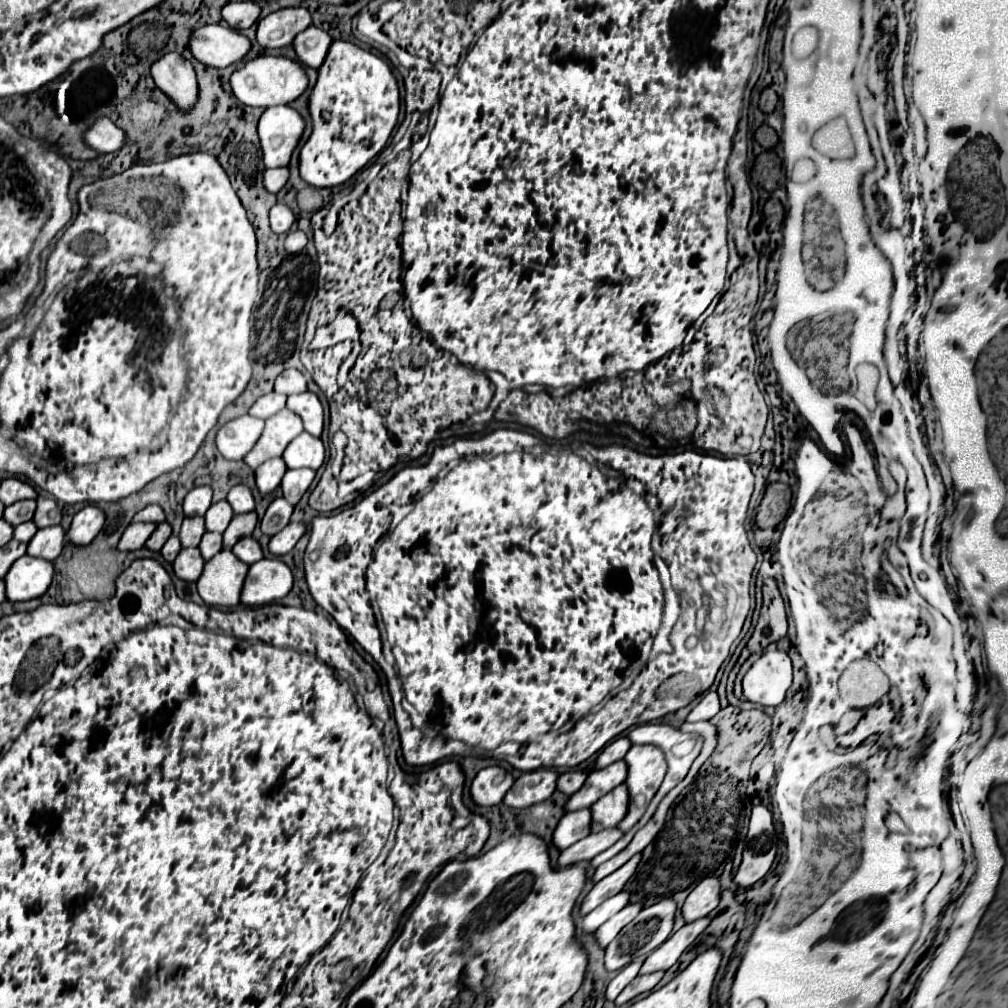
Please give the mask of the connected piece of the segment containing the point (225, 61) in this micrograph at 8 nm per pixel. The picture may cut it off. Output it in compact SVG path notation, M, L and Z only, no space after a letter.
M205 24L189 36L189 50L197 62L211 68L225 68L239 62L251 44L249 40L223 24Z

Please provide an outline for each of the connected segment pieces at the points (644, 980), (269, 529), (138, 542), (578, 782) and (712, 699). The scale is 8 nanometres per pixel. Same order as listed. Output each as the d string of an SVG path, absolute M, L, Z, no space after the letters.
M659 970L659 972L653 972L653 974L645 974L645 976L637 976L617 998L615 998L615 1006L623 1006L623 1004L627 1004L629 1000L633 1000L633 998L637 998L639 994L645 994L645 992L651 992L657 984L659 984L659 980L663 978L663 972Z
M275 498L261 520L261 532L267 536L275 536L289 524L291 514L293 514L293 506L285 498Z
M141 522L139 524L129 524L127 530L123 532L119 544L117 544L117 550L131 552L131 550L143 548L153 530L155 530L155 524L141 524Z
M581 770L563 772L557 778L557 790L563 792L563 794L567 794L567 796L571 796L573 792L577 792L585 784L585 778L587 778L587 774L581 772Z
M709 690L703 698L701 698L701 702L689 712L689 716L687 716L687 722L699 722L699 720L711 720L717 712L721 710L721 706L719 706L719 696L717 696L717 692L713 692L713 690Z

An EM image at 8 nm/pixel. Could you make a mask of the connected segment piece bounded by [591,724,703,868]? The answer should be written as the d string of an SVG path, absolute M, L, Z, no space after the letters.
M641 724L641 726L637 726L635 730L631 730L627 738L631 740L631 744L655 744L657 748L661 748L661 750L663 750L663 754L665 754L665 760L667 760L667 774L665 774L665 780L663 780L661 788L659 788L659 790L657 790L657 794L653 796L653 800L651 800L651 804L649 804L647 812L643 814L643 818L641 818L641 820L639 820L639 822L637 822L629 832L625 832L625 834L623 834L623 838L621 838L617 844L613 844L611 848L607 848L607 850L605 850L605 852L601 852L599 856L595 856L595 858L591 860L591 866L593 866L593 868L599 868L603 862L607 862L607 860L609 860L609 858L613 858L615 854L619 854L619 852L621 852L621 850L631 842L631 838L635 836L635 832L637 832L639 828L643 828L643 826L647 824L647 820L653 816L653 812L655 812L657 804L659 804L659 802L661 802L661 798L669 792L669 788L677 786L677 784L685 778L685 774L689 772L691 762L697 758L699 750L701 750L701 746L703 746L703 738L701 738L699 734L685 734L685 732L681 732L681 730L677 730L677 728L669 726L669 724Z

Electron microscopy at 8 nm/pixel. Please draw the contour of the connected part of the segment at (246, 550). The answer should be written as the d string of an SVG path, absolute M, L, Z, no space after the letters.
M251 536L241 538L241 540L233 546L233 554L235 554L239 560L243 560L245 564L249 564L249 566L255 564L255 562L259 562L259 560L263 558L263 552L261 552L259 542L253 540Z

